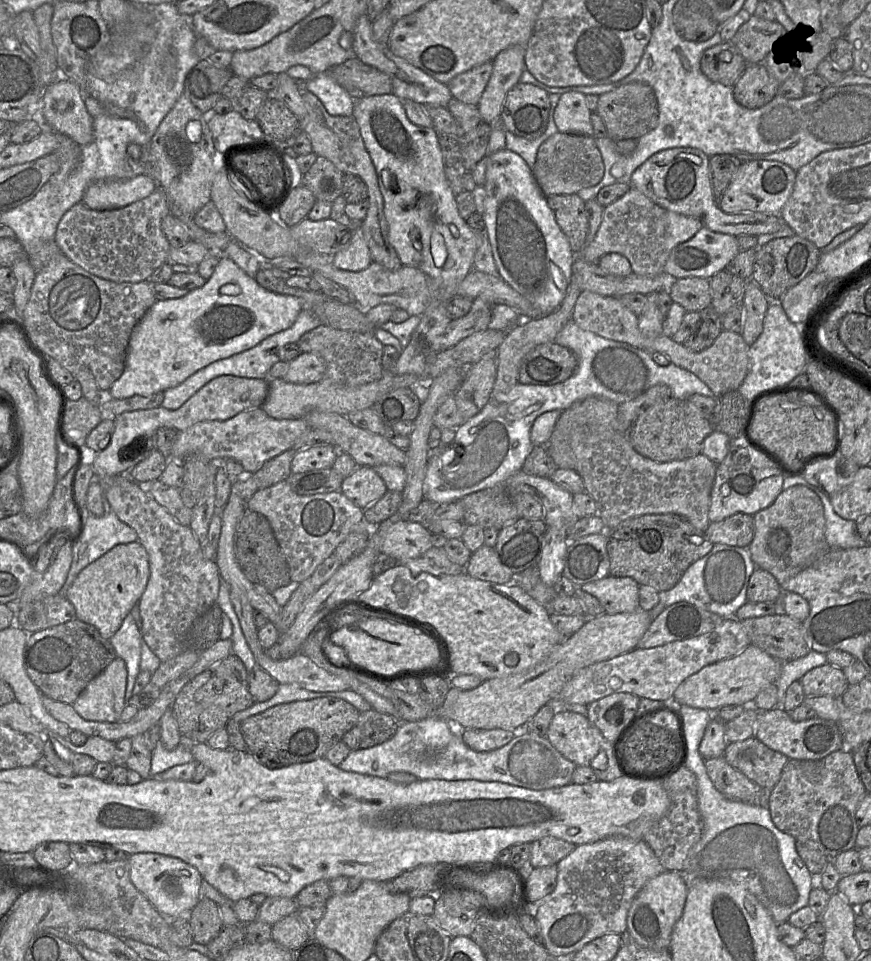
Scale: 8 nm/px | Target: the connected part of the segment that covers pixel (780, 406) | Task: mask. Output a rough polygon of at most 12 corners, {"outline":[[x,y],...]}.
{"outline":[[808,393],[761,399],[750,436],[797,471],[834,447],[832,415]]}

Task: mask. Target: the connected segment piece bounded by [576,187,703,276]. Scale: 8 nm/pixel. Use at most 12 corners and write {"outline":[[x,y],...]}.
{"outline":[[630,187],[603,208],[576,256],[617,253],[633,273],[664,275],[702,227]]}

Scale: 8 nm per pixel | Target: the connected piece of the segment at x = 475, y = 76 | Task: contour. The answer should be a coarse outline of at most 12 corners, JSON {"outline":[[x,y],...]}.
{"outline":[[493,62],[452,78],[447,86],[466,104],[478,105]]}

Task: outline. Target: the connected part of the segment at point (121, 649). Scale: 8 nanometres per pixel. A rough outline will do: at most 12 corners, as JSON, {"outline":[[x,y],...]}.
{"outline":[[132,614],[110,638],[126,663],[125,699],[140,672],[140,628]]}

